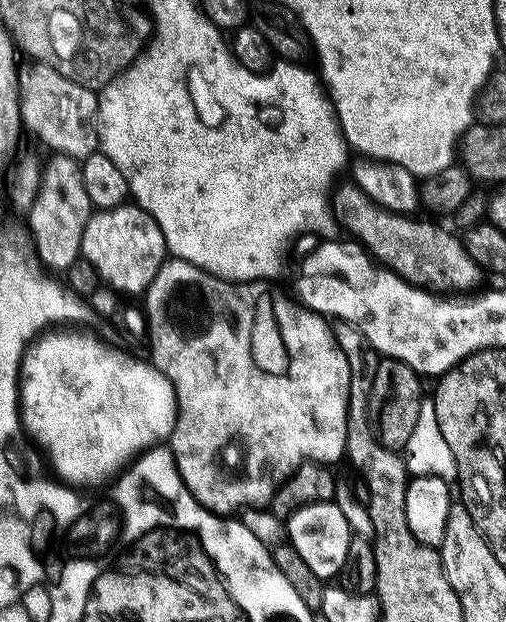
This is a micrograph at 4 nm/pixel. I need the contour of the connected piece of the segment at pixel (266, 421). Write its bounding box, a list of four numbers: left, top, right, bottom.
[142,258,350,514]

